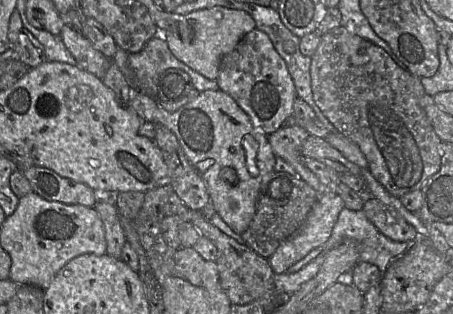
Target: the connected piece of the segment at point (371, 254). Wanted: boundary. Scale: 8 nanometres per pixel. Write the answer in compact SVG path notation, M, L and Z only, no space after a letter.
M344 206L330 238L324 244L324 252L334 249L348 238L361 243L358 262L374 264L382 274L415 243L415 241L396 242L389 239L375 227L362 210L354 211Z

